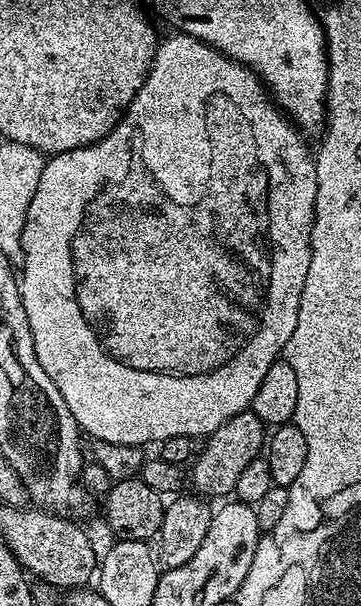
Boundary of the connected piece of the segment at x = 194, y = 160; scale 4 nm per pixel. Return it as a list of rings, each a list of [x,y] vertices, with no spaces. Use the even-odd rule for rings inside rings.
[[[171,35],[175,36],[169,37],[164,44],[162,41],[156,47],[151,69],[147,72],[141,90],[137,90],[133,102],[127,107],[127,111],[124,112],[123,117],[119,119],[117,126],[110,134],[84,148],[74,148],[72,152],[54,153],[44,163],[41,170],[41,182],[37,182],[33,202],[29,202],[27,207],[27,217],[23,227],[23,254],[21,257],[23,272],[21,268],[19,293],[25,306],[25,318],[29,318],[29,330],[33,334],[37,362],[41,362],[41,366],[45,370],[45,374],[49,374],[53,386],[57,386],[57,390],[61,390],[61,398],[65,398],[65,406],[69,406],[80,429],[86,435],[88,432],[92,441],[104,440],[105,442],[148,446],[147,444],[153,443],[152,445],[154,445],[156,442],[168,440],[170,436],[208,437],[222,424],[229,422],[229,418],[233,418],[239,412],[248,411],[257,394],[257,386],[261,386],[269,366],[284,355],[289,338],[293,338],[293,326],[297,326],[297,310],[301,302],[301,290],[305,286],[305,274],[309,274],[311,227],[315,221],[315,199],[317,198],[317,170],[312,149],[307,149],[307,144],[303,141],[306,139],[301,135],[299,129],[280,111],[270,91],[250,68],[237,63],[224,52],[220,52],[218,48],[201,42],[195,36]]]

